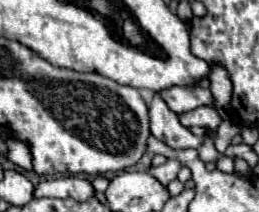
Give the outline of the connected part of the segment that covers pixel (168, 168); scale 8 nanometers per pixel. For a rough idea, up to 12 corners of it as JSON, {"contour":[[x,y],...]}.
{"contour":[[165,161],[163,165],[151,167],[163,185],[177,177],[181,163]]}

